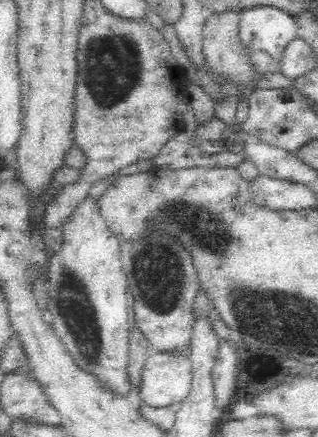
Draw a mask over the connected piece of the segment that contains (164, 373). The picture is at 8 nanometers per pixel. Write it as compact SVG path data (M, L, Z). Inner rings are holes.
M151 352L140 373L140 406L158 409L178 405L189 395L191 380L189 355Z

